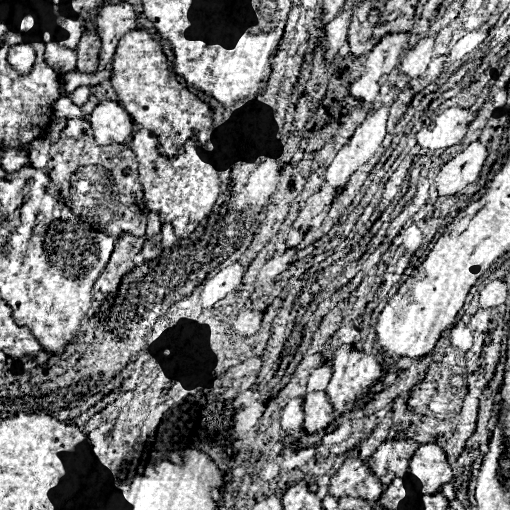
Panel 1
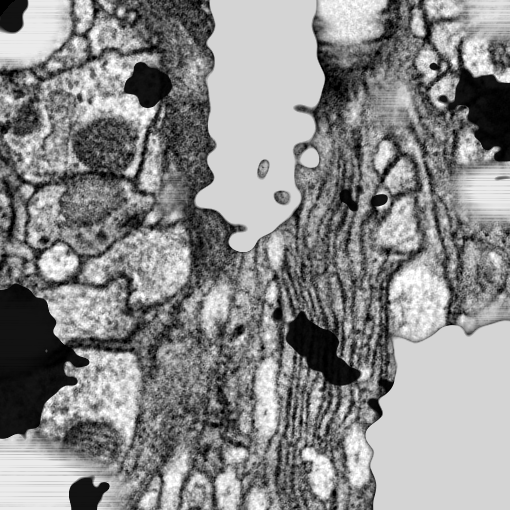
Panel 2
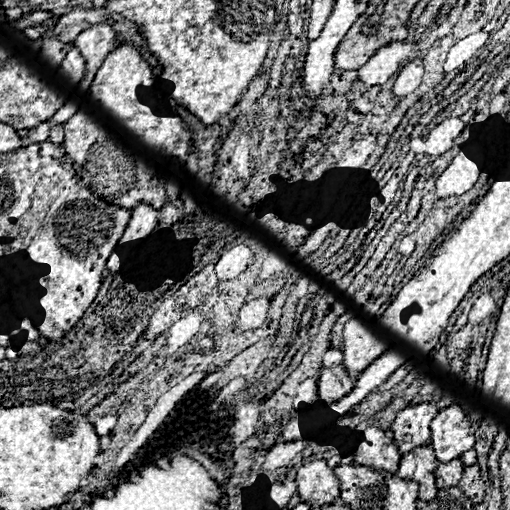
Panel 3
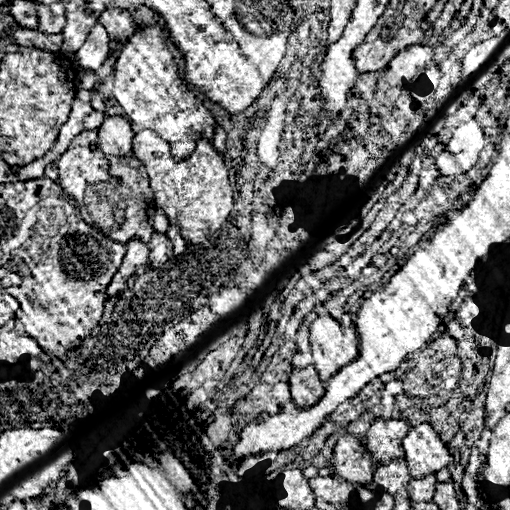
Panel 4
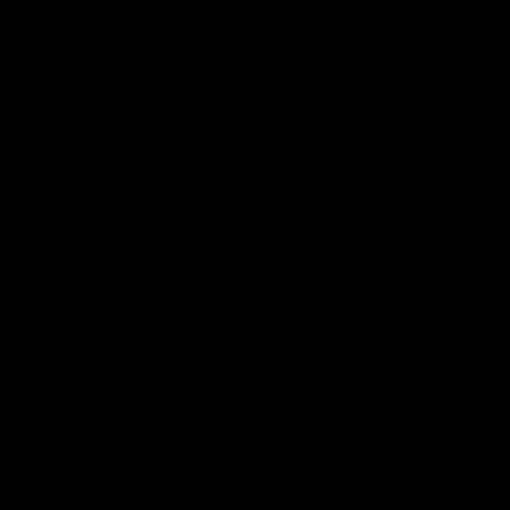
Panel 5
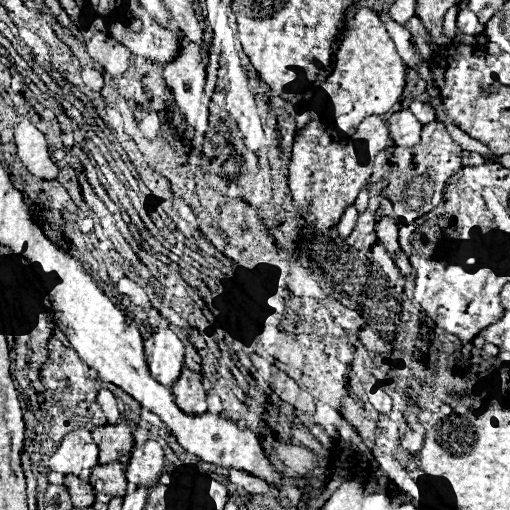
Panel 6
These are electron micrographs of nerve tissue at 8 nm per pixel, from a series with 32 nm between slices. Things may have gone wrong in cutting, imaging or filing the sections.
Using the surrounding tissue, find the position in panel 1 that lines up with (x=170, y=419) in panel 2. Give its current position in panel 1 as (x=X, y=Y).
(x=295, y=75)

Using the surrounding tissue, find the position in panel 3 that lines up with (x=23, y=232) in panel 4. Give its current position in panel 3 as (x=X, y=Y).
(x=20, y=203)

